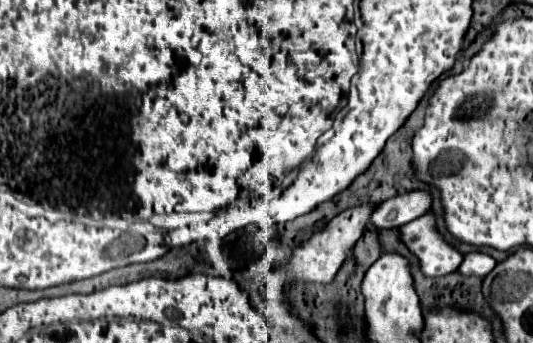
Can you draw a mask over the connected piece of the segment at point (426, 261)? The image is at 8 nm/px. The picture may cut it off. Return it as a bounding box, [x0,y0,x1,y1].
[400,213,462,277]

